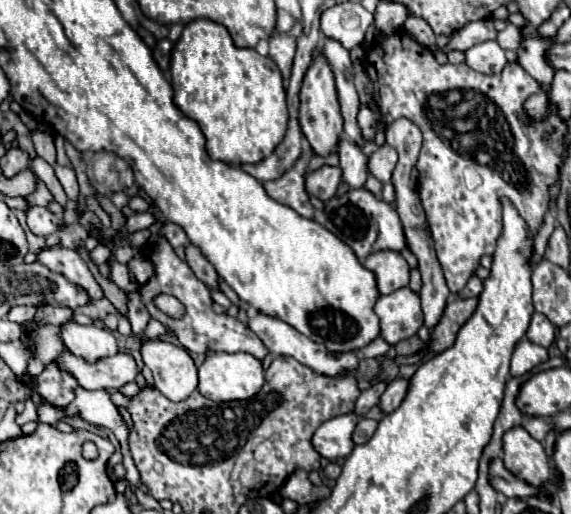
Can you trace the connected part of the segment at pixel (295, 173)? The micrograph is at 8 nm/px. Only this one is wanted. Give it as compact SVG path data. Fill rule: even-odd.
M300 157L282 177L264 181L264 191L276 199L278 203L284 203L292 207L302 217L312 217L312 205L308 201L308 191L304 187L304 171L306 171L306 159Z

